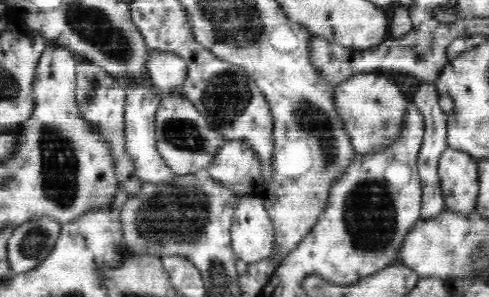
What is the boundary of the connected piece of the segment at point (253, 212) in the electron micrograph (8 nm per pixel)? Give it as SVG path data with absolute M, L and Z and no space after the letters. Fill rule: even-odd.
M258 194L243 196L235 206L230 244L238 258L248 264L267 259L273 252L273 222Z

